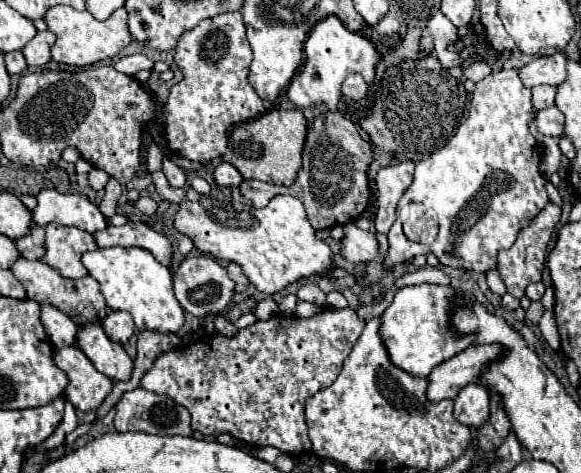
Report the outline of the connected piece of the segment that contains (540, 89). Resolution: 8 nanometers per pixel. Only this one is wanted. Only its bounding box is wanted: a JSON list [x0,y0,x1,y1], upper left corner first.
[532,86,556,110]

